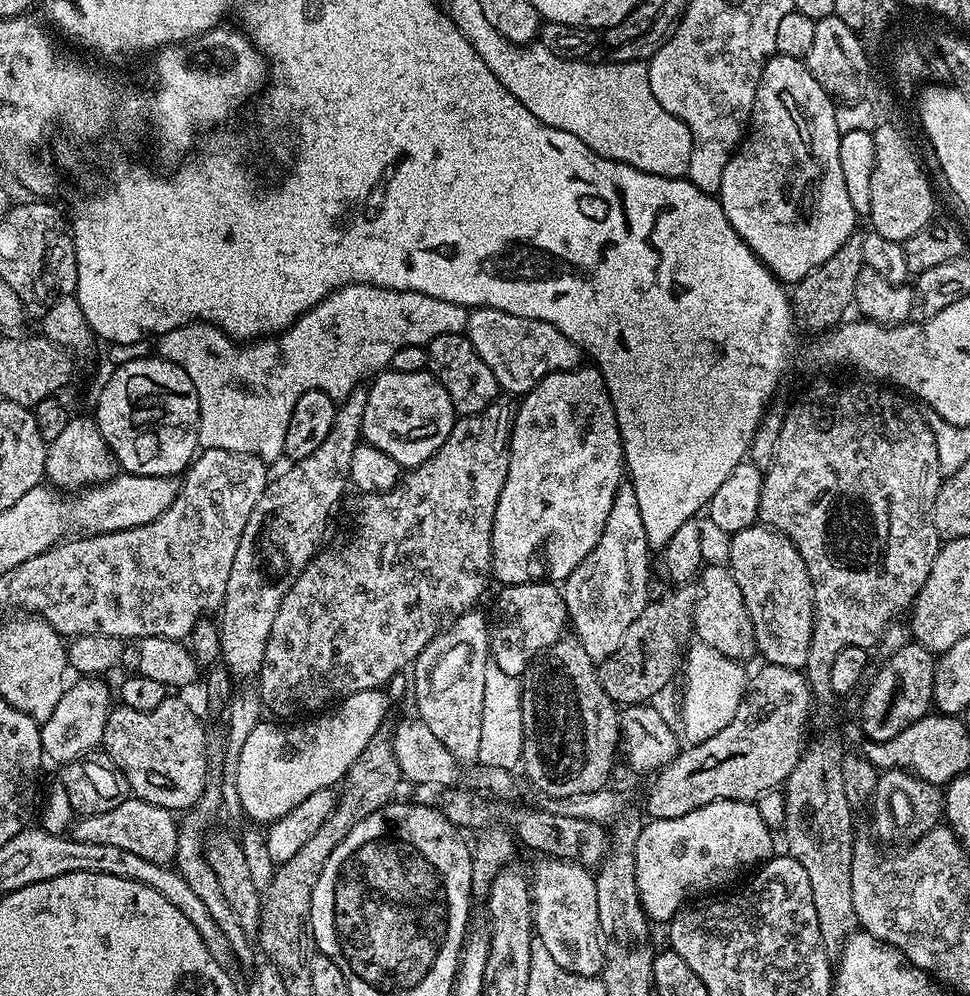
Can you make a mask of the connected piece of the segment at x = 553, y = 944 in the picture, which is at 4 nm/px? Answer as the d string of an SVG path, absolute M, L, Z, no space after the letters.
M541 859L536 873L530 876L532 894L532 923L535 939L550 950L550 958L562 966L562 970L573 972L575 976L599 977L604 970L604 941L600 938L598 922L598 890L595 875L587 867L571 859Z

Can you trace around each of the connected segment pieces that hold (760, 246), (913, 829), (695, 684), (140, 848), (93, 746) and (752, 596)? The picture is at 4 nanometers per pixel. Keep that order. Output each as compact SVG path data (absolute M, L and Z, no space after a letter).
M775 55L764 63L756 101L752 107L750 131L722 170L718 199L736 233L781 282L795 286L843 246L857 231L858 217L846 194L842 165L838 163L838 142L842 125L836 121L831 96L810 74L804 60Z
M885 769L877 777L871 808L873 833L877 839L884 841L898 835L906 840L920 839L941 823L944 816L944 792L939 785L926 783L904 769Z
M692 642L689 648L687 645L686 661L682 666L684 701L680 704L680 722L684 726L684 732L682 728L683 739L688 744L706 742L706 738L714 738L714 734L718 734L718 730L722 730L722 726L726 726L730 722L730 718L734 718L734 714L744 697L746 687L746 672L744 676L744 668L745 665L741 661L726 658L726 654L714 650L714 646L706 646L699 642Z
M135 798L124 800L114 806L114 810L106 810L106 814L80 816L70 828L73 840L118 846L122 850L130 850L130 854L138 854L138 858L146 858L148 862L167 865L175 861L179 833L177 817L171 810Z
M80 678L77 684L69 683L65 687L62 699L58 701L58 707L54 709L54 714L46 718L46 722L40 725L40 737L44 747L44 755L49 761L57 760L57 765L63 766L70 760L77 760L79 756L99 749L104 743L104 731L106 722L114 707L114 692L103 684L100 678Z
M757 522L751 528L731 533L728 567L734 574L734 582L738 582L738 590L742 590L742 598L746 598L746 610L750 610L750 618L754 622L756 650L767 663L803 669L806 654L810 654L810 638L816 621L816 603L812 593L812 579L806 570L806 562L798 554L798 550L780 532Z

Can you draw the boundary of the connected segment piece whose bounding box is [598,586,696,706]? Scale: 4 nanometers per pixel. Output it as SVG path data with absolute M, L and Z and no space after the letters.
M680 586L665 600L649 602L630 622L622 646L610 654L610 658L599 661L598 671L602 690L617 706L643 704L651 701L672 679L677 679L678 667L682 662L682 644L680 648L680 628L692 628L692 615L696 605L696 589L692 586Z

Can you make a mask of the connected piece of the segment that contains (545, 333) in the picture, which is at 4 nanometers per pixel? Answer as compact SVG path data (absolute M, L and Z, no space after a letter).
M474 308L468 313L466 329L468 341L478 350L478 356L494 370L494 378L501 389L513 397L523 397L546 374L581 367L582 349L562 330L534 318L518 318L518 314L506 314L506 310Z

